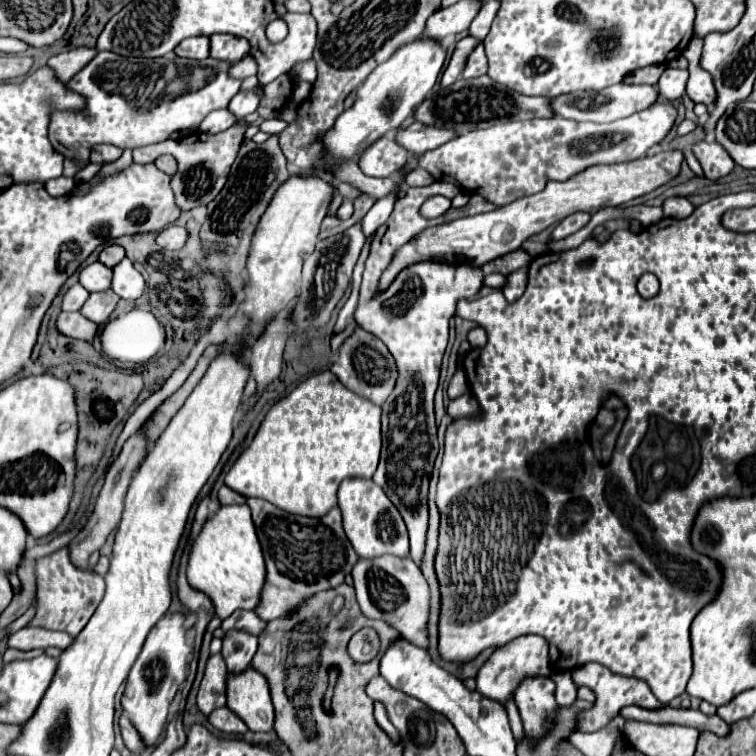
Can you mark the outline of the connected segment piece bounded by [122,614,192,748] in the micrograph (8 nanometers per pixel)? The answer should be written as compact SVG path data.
M166 614L156 628L150 630L144 648L140 656L136 658L126 690L122 696L122 708L126 710L130 722L136 726L144 748L152 748L158 742L158 736L164 732L168 722L168 710L170 702L174 700L178 686L186 680L188 670L188 654L190 646L186 646L186 628L184 628L184 616L182 614Z

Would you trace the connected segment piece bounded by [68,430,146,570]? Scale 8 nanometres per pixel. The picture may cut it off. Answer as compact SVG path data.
M138 430L138 432L124 444L122 454L120 454L120 456L116 458L116 462L112 464L112 468L110 468L110 472L108 472L108 476L106 476L106 482L104 482L104 486L102 486L102 492L100 492L100 496L98 496L96 510L94 510L92 518L88 520L86 528L84 528L82 534L78 534L78 536L70 542L70 546L68 546L68 554L70 554L70 560L74 562L74 566L78 566L78 568L82 568L82 570L90 570L90 568L88 568L88 558L90 558L90 554L96 552L96 550L100 550L100 548L104 546L108 534L118 526L120 516L122 516L122 498L124 498L124 494L126 494L126 490L128 490L128 484L130 484L130 480L132 480L132 474L136 472L136 468L142 464L144 456L146 456L144 450L146 450L146 440L142 438L142 434L140 434L140 430Z

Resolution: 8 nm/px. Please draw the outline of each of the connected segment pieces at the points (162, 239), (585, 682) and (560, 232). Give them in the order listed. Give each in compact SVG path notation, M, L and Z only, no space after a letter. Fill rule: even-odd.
M168 226L162 232L158 232L156 242L164 250L180 250L184 246L186 238L188 238L188 232L184 228L180 228L180 226Z
M588 662L584 666L574 668L572 679L577 686L588 686L596 692L596 706L588 714L580 716L580 730L586 730L586 732L596 732L602 726L606 726L614 716L618 716L618 710L622 710L624 706L640 706L646 710L662 708L660 700L652 694L650 686L646 682L636 680L636 678L628 678L628 676L612 674L606 666L600 666L598 662ZM580 674L582 674L582 678L580 678Z
M576 212L576 214L570 214L568 218L564 218L556 228L554 232L550 234L550 240L564 240L566 236L578 232L583 228L590 220L591 215L587 212Z

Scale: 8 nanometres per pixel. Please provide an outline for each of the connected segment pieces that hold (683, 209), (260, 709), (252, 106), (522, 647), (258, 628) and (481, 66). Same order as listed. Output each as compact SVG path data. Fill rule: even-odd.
M670 198L664 202L664 216L670 218L688 218L694 212L694 206L686 198Z
M252 668L244 670L244 674L228 674L226 696L228 708L238 714L252 732L274 730L274 706L264 674Z
M252 88L252 90L240 90L232 100L230 100L230 110L236 114L236 118L242 118L250 112L254 112L260 104L260 98L258 98L258 88Z
M528 634L528 636L520 636L512 640L500 650L494 650L494 654L478 672L476 684L478 684L480 694L494 698L494 702L500 702L504 706L504 702L513 699L516 686L520 686L524 678L538 678L538 676L550 676L550 674L552 674L552 668L548 660L548 642L542 636ZM500 652L506 652L506 654L500 654Z
M236 610L234 614L230 614L226 620L222 620L222 630L224 632L228 632L228 630L232 630L232 628L244 628L244 630L248 630L248 632L252 632L252 634L260 634L262 630L264 630L264 626L266 626L266 622L264 620L260 620L254 612L250 612L250 610Z
M480 44L480 46L470 54L462 76L464 76L464 78L476 78L476 76L484 76L486 70L488 70L488 60L486 60L486 54L484 54L484 46Z

